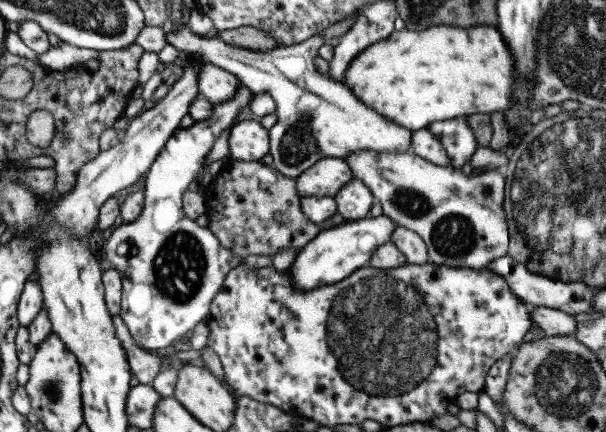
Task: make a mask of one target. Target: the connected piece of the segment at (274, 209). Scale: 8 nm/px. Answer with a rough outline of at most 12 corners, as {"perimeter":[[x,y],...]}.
{"perimeter":[[228,159],[203,190],[208,229],[241,262],[320,233],[295,179]]}

